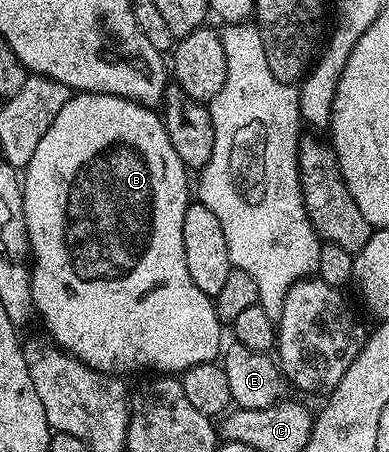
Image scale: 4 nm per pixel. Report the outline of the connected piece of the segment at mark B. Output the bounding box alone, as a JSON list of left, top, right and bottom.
[23,92,222,375]

